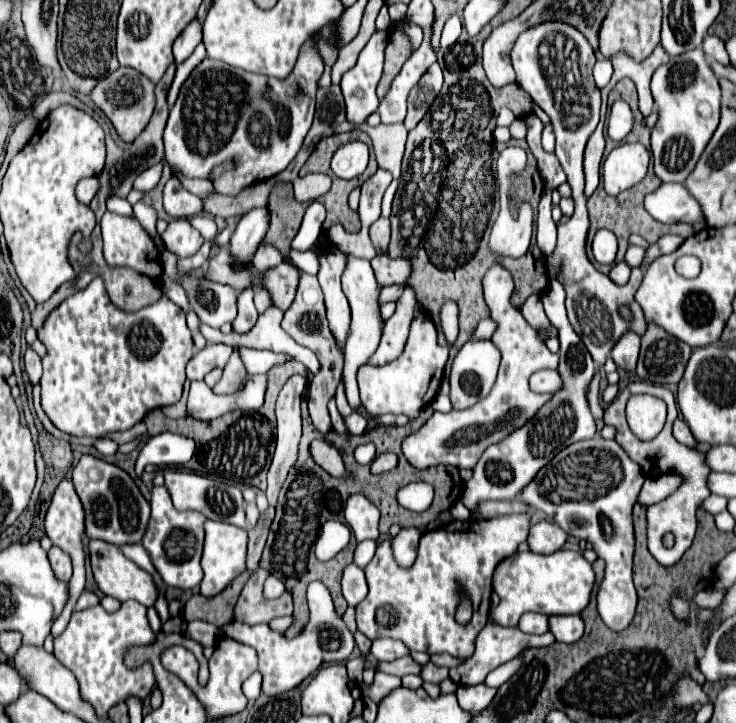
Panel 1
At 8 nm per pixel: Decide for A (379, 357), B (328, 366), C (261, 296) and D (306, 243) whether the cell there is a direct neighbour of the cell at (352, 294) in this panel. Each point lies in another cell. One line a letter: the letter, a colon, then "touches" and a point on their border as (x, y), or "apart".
A: touches (378, 343)
B: touches (343, 363)
C: apart
D: apart

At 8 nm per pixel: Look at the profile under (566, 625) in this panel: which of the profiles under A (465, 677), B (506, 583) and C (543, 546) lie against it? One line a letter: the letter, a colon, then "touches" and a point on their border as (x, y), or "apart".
A: touches (552, 635)
B: touches (564, 614)
C: apart

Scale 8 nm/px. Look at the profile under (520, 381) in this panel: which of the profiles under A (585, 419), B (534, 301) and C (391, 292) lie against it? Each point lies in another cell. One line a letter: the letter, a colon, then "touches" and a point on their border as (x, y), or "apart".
A: touches (511, 431)
B: touches (528, 322)
C: apart

